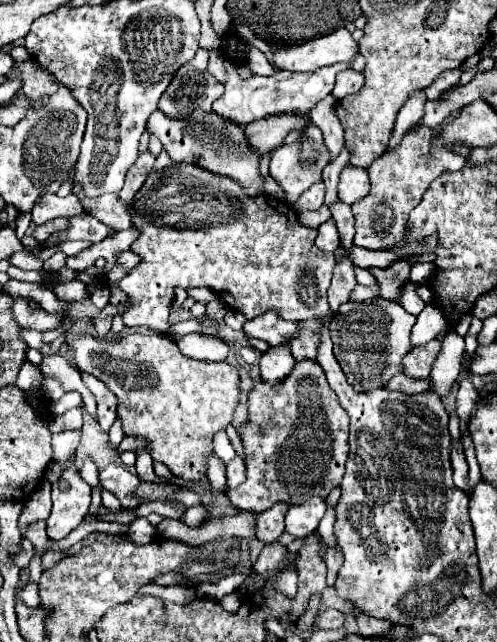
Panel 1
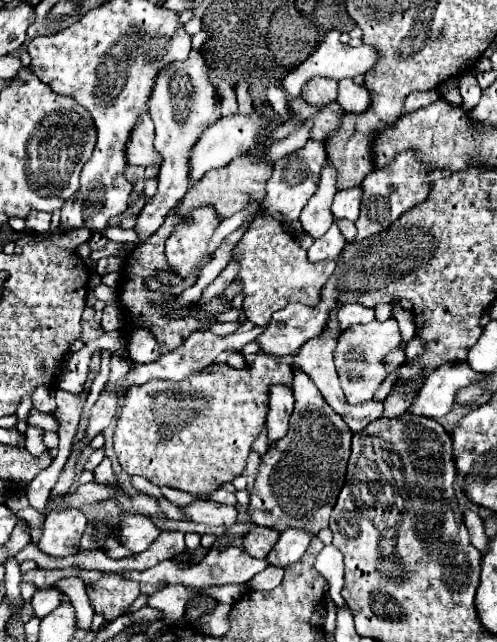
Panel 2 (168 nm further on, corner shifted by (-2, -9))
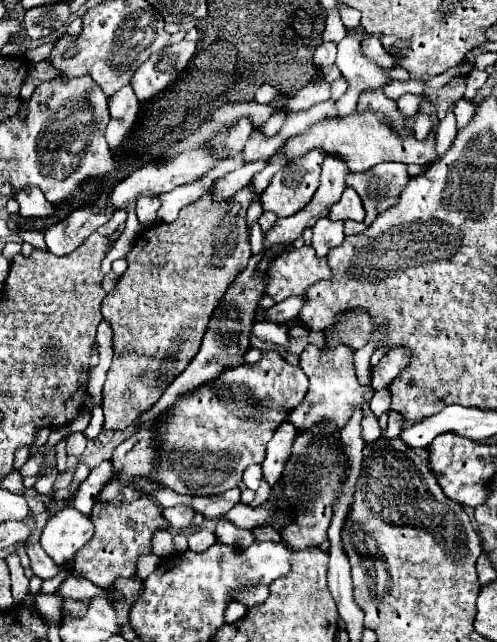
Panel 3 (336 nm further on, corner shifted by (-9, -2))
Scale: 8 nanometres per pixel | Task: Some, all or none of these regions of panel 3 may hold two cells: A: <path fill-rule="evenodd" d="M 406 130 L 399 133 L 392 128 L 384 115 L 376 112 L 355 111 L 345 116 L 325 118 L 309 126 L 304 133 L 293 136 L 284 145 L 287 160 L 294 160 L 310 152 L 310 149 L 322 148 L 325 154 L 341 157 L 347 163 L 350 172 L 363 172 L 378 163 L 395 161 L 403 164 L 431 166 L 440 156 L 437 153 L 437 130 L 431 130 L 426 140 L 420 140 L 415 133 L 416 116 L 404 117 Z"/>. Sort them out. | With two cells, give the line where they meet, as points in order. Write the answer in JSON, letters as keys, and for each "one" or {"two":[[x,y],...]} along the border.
{"A":"one"}

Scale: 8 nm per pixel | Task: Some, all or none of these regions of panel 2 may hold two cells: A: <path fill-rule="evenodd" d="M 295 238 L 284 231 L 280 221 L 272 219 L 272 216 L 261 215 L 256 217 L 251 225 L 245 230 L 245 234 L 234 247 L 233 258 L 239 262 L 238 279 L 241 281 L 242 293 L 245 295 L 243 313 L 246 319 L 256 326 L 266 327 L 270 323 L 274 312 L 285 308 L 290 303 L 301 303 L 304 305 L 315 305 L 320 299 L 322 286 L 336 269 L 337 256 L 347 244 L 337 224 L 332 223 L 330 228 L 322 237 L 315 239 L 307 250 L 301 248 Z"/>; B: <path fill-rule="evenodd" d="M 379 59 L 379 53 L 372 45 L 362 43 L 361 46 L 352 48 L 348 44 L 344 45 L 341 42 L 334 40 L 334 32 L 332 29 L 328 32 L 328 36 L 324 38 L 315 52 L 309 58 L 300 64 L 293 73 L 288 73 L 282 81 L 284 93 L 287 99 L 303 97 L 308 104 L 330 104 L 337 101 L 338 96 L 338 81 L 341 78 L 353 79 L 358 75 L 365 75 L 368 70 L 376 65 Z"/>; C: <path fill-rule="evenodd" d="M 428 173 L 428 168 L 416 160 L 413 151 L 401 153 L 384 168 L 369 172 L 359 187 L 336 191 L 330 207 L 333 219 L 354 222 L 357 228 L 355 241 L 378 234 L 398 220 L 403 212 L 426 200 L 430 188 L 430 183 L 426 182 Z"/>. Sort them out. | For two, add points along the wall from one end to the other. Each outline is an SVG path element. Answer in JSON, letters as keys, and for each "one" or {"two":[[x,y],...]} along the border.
{"A":{"two":[[307,250],[306,256],[312,262],[319,262],[325,259],[334,260]]},"B":{"two":[[337,81],[329,77],[314,76],[300,91],[301,96]]},"C":{"two":[[359,187],[360,203],[355,223]]}}

